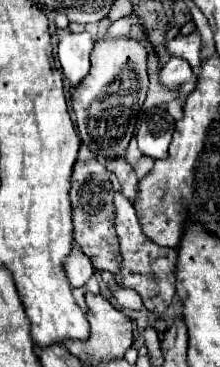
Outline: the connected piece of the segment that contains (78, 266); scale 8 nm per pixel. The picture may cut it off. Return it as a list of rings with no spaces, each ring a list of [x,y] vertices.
[[[73,245],[73,251],[71,251],[69,259],[65,261],[65,271],[67,271],[71,287],[81,289],[81,287],[85,287],[85,283],[89,281],[89,277],[93,275],[95,269],[93,269],[89,257],[77,245]]]

